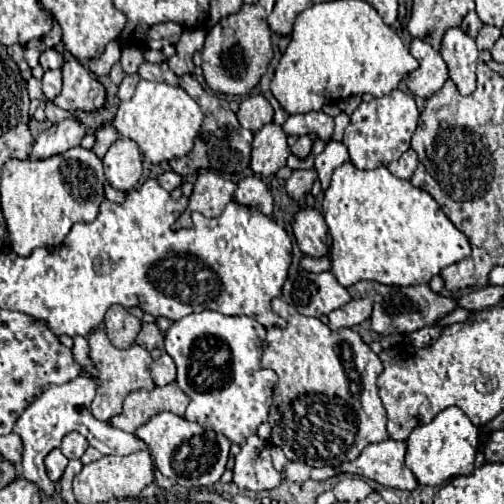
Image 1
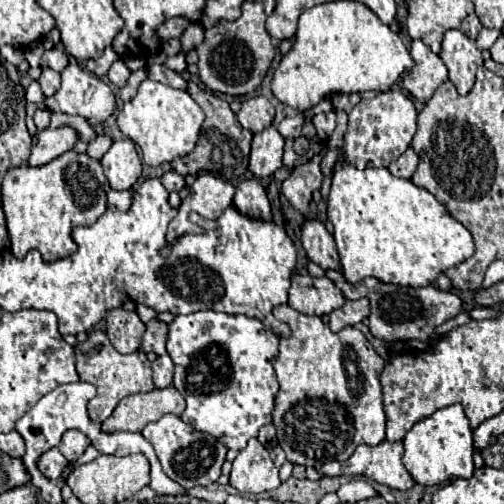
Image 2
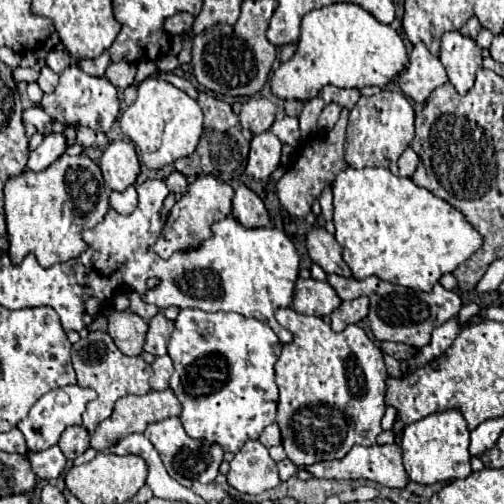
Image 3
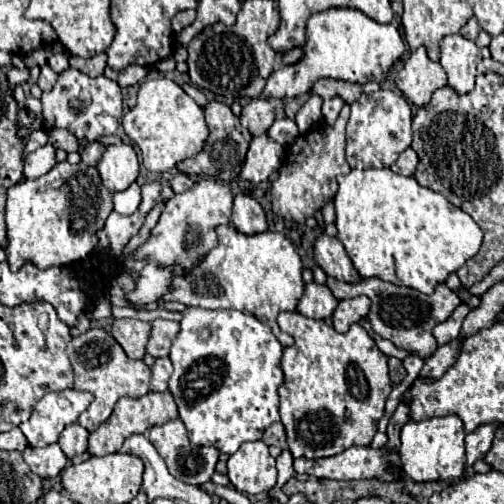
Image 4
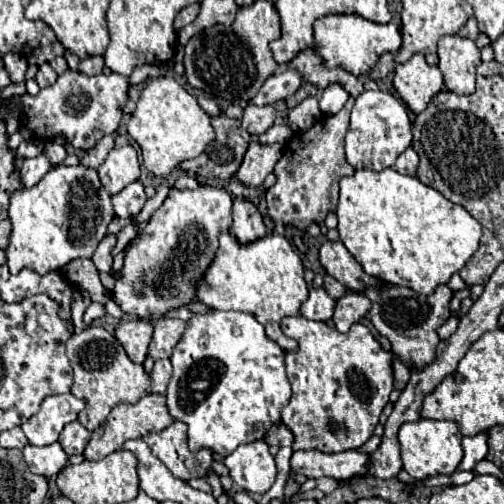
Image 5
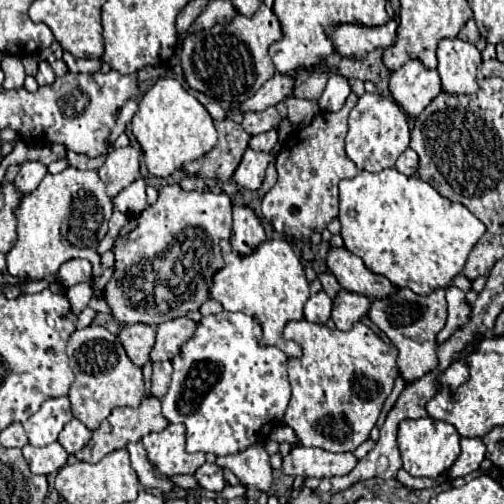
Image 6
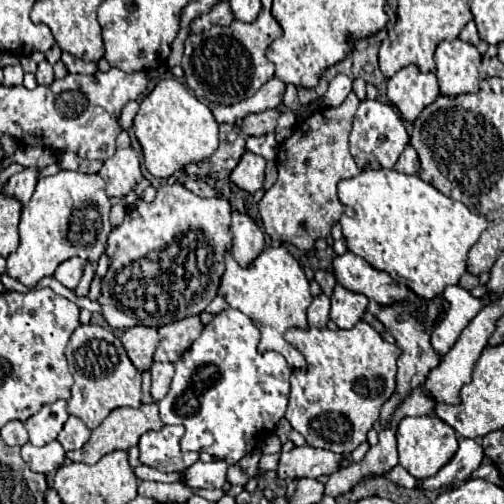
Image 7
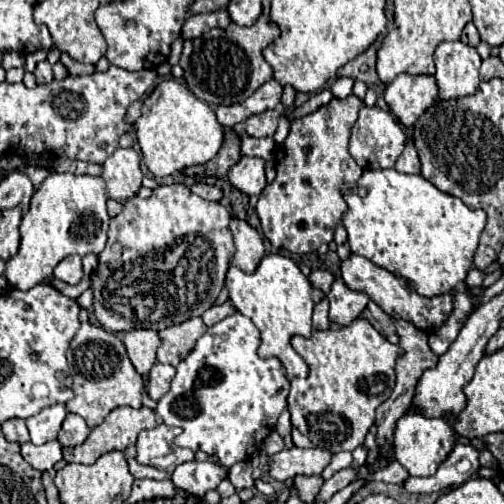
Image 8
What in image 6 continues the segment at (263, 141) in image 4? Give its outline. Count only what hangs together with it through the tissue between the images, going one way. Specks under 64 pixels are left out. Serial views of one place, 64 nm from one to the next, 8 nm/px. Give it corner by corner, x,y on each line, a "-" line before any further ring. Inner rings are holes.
280,144
272,150
272,152
260,152
260,150
252,150
248,148
240,166
236,168
234,172
234,180
242,186
242,188
248,188
248,190
258,190
262,180
264,180
264,174
266,174
266,168
270,166
270,162
276,160
280,152

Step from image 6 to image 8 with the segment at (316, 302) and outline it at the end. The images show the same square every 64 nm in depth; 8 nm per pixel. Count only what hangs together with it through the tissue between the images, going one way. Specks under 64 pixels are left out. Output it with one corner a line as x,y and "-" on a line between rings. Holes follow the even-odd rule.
320,300
318,304
314,304
314,314
312,314
312,326
314,330
326,330
330,324
328,320
328,300

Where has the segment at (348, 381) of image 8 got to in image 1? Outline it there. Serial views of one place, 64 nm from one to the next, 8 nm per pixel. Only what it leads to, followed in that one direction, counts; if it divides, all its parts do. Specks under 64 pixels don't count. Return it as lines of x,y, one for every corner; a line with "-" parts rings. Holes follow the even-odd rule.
282,298
272,300
272,310
288,322
286,328
274,328
274,326
266,328
262,346
264,368
270,368
278,374
278,382
272,392
272,404
268,412
268,424
272,428
270,434
272,444
282,448
288,460
298,460
312,468
322,468
322,466
340,466
342,462
356,460
356,456
360,456
360,452
368,444
388,440
390,438
386,430
388,416
376,392
376,382
382,372
382,362
370,350
370,346
364,344
362,338
350,328
332,332
318,318
308,318
298,314
296,308
286,304

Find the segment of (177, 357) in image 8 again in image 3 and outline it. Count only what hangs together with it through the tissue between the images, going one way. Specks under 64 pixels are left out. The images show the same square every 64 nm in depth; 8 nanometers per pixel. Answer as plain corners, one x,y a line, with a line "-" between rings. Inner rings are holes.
158,312
150,322
148,322
148,334
144,342
144,350
150,352
152,356
166,356
166,346
168,338
172,334
174,324
164,318
162,312

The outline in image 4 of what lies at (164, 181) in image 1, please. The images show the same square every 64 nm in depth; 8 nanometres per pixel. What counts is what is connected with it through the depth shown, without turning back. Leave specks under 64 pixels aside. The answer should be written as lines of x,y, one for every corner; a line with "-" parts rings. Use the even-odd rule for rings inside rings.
178,172
172,180
170,180
170,186
172,186
172,190
176,192
176,194
182,194
182,192
186,192
188,188
192,188
192,178
188,178
186,174
182,174
182,172

